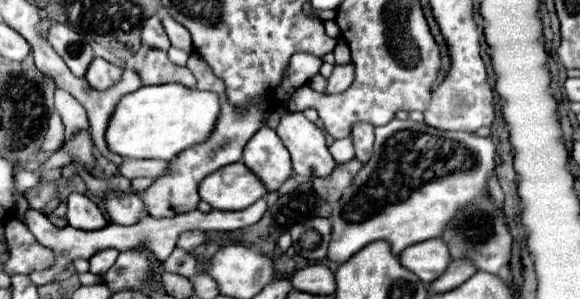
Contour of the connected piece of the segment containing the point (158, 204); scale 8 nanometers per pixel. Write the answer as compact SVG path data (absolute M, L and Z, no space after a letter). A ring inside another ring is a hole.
M194 52L186 66L194 72L194 76L198 80L198 84L196 84L198 90L208 90L208 92L218 94L220 114L218 114L214 132L208 136L208 140L202 142L202 144L196 144L192 148L186 148L176 158L172 158L170 160L170 172L158 176L154 180L154 184L142 194L146 208L154 208L154 218L170 218L170 216L176 216L176 214L182 214L182 212L196 210L198 202L200 202L200 196L198 196L200 180L204 176L208 176L210 172L222 168L224 164L242 160L242 150L244 150L246 142L258 132L258 128L262 128L266 124L266 118L268 118L268 106L266 104L254 104L248 110L238 110L238 108L230 106L228 100L226 100L226 90L224 90L222 80L216 78L214 72L210 72L210 66L200 58L200 54ZM218 160L222 160L222 166L218 166Z

